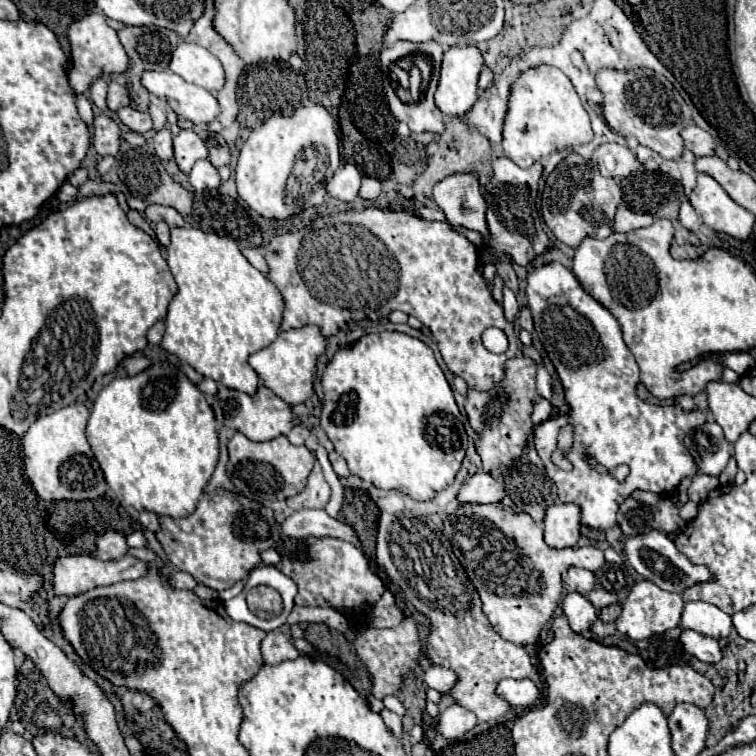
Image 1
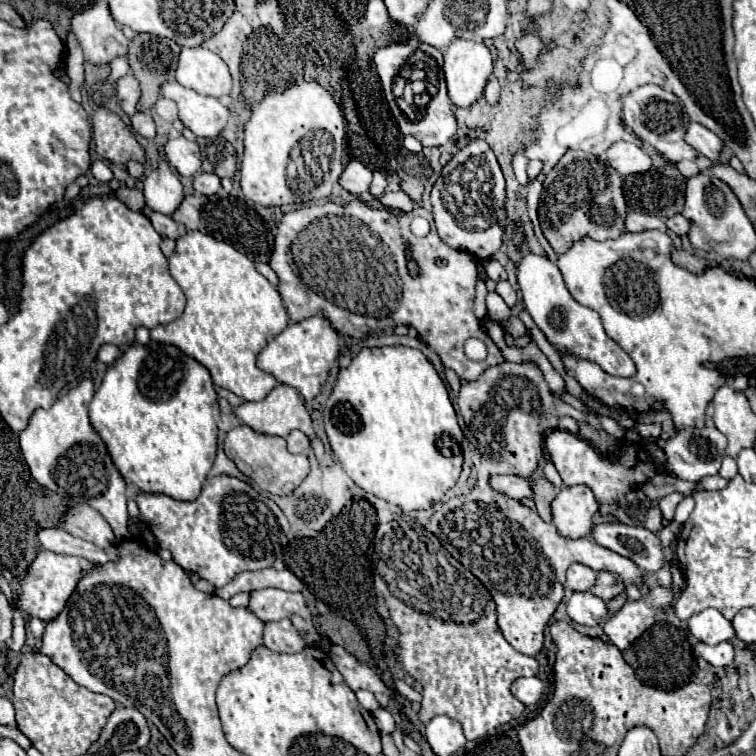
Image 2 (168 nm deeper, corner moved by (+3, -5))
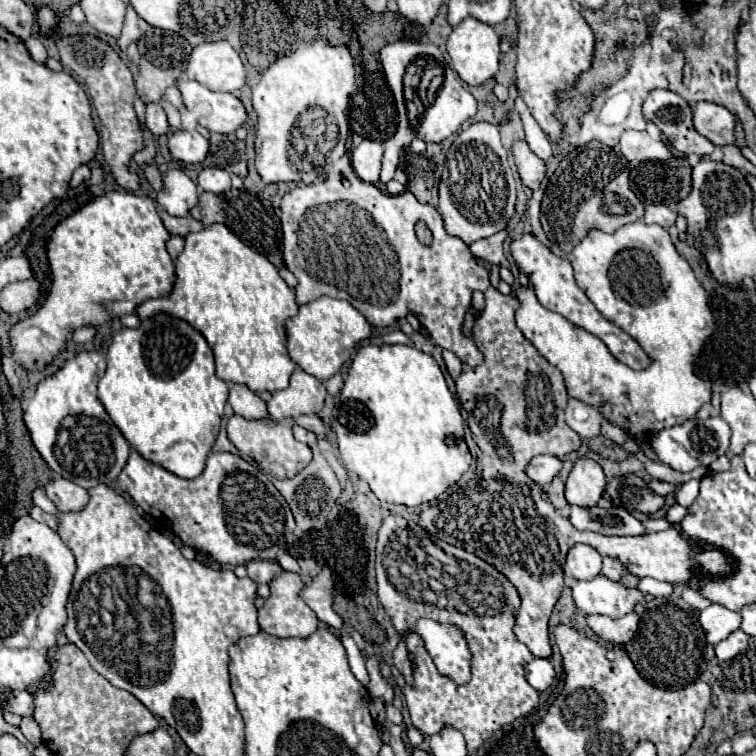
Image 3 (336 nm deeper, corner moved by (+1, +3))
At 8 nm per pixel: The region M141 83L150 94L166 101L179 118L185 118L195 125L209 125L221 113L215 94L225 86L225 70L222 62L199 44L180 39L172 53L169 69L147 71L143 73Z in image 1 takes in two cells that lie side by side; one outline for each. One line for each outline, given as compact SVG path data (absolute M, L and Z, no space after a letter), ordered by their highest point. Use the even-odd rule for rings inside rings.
M181 39L172 53L169 70L189 84L205 88L213 94L217 94L226 83L222 62L212 52L199 44Z
M169 69L147 71L143 73L141 83L150 94L166 101L179 118L185 118L195 125L209 125L221 113L215 94L189 84Z

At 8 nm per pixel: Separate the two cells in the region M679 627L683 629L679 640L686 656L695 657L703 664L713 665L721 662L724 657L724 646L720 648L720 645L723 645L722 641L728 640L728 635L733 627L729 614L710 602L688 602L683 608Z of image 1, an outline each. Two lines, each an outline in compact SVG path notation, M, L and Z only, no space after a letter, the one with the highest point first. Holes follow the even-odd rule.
M693 601L685 603L679 627L694 630L708 638L726 641L732 630L733 622L729 614L720 610L715 604Z
M683 629L679 636L680 643L685 650L686 656L695 657L703 664L720 663L724 657L724 646L722 641L708 638L694 630Z

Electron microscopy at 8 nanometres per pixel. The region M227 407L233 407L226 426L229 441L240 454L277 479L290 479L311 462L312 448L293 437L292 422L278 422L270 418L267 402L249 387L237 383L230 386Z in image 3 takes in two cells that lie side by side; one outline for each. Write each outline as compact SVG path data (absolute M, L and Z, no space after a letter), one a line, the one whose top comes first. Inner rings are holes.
M240 383L230 386L227 407L229 409L233 407L233 410L230 410L231 413L241 415L247 420L257 421L270 418L267 402L260 399L249 387Z
M231 413L226 431L229 441L237 447L240 454L253 461L265 474L277 479L290 479L301 472L312 459L312 448L293 437L292 424L291 421L278 422L271 418L247 420Z

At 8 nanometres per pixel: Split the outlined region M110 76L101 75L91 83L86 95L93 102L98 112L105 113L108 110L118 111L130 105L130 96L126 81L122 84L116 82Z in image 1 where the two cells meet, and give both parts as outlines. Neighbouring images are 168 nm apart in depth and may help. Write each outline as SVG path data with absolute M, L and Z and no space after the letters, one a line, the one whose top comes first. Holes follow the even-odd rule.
M101 75L100 78L95 79L95 81L91 83L89 91L86 93L98 112L105 113L108 111L107 95L109 82L111 81L112 78L110 78L110 76Z
M112 79L112 81L109 82L107 95L107 109L113 111L118 111L120 108L125 108L130 105L130 96L126 81L118 84L116 80L118 79Z

